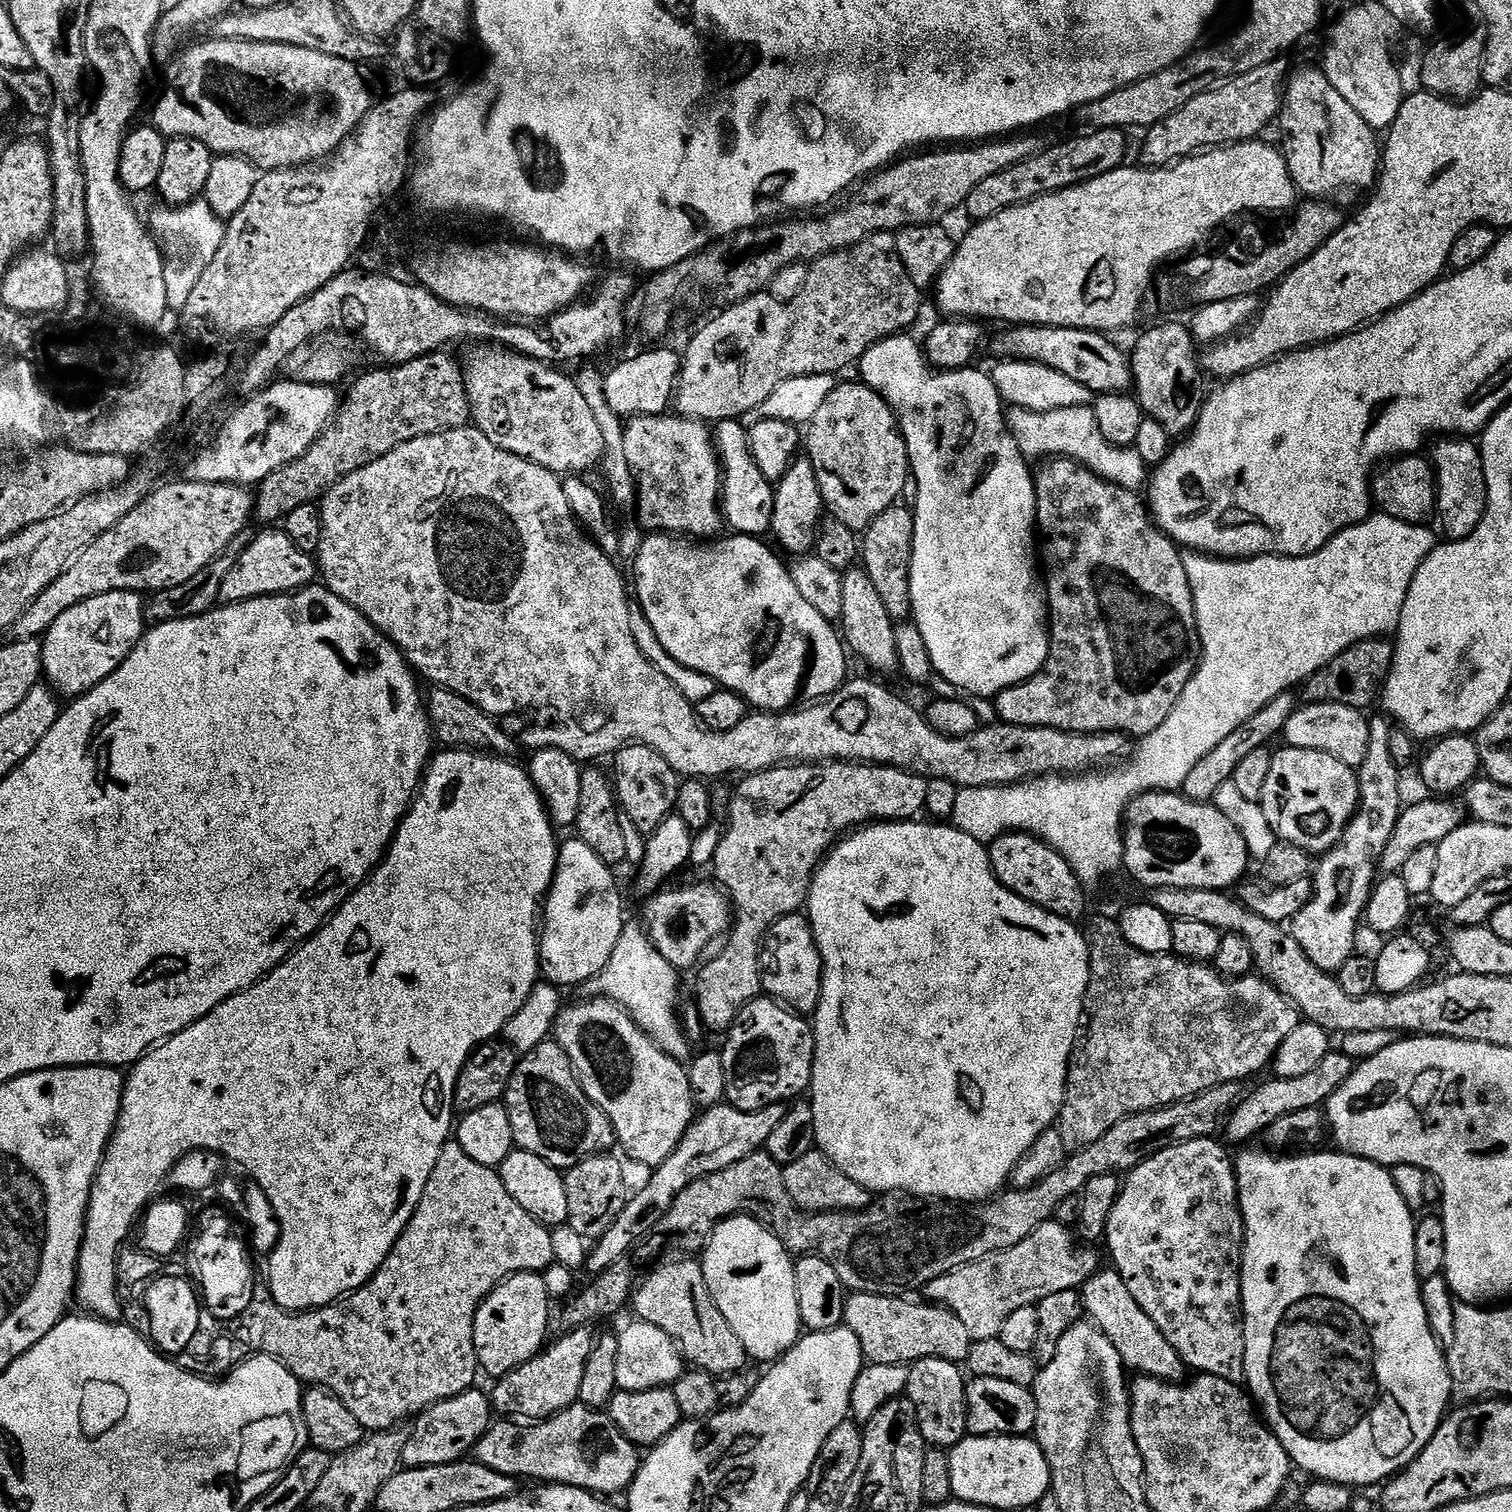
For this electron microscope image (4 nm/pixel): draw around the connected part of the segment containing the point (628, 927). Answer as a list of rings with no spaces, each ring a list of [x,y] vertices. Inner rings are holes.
[[[625,923],[624,933],[618,938],[618,946],[614,946],[614,954],[610,954],[610,962],[593,980],[583,985],[583,995],[588,998],[612,1000],[627,1010],[630,1018],[644,1031],[651,1040],[666,1054],[684,1062],[689,1059],[688,1043],[681,1017],[676,1016],[676,1003],[680,1000],[681,973],[650,942],[647,932],[639,923]]]

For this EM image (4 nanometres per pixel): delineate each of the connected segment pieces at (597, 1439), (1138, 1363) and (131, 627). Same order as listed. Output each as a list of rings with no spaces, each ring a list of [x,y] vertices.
[[[575,1403],[571,1408],[562,1410],[556,1416],[550,1416],[546,1420],[541,1420],[539,1422],[529,1423],[528,1428],[520,1429],[516,1422],[496,1422],[493,1423],[492,1427],[486,1430],[486,1434],[482,1439],[480,1439],[474,1449],[475,1459],[479,1460],[480,1463],[490,1466],[490,1470],[498,1470],[498,1474],[506,1474],[507,1476],[514,1476],[517,1478],[523,1478],[525,1476],[528,1480],[536,1480],[532,1482],[543,1482],[544,1484],[565,1484],[566,1486],[574,1486],[575,1488],[584,1488],[587,1492],[595,1492],[604,1498],[616,1498],[619,1494],[627,1493],[628,1489],[631,1488],[634,1478],[638,1474],[640,1465],[642,1463],[642,1452],[637,1445],[631,1444],[628,1439],[622,1435],[620,1431],[616,1429],[616,1423],[612,1421],[611,1416],[605,1414],[603,1411],[597,1410],[595,1408],[590,1408],[586,1404]]]
[[[1115,1270],[1094,1273],[1084,1283],[1082,1299],[1085,1313],[1090,1317],[1091,1323],[1104,1332],[1106,1338],[1110,1338],[1110,1342],[1114,1342],[1114,1350],[1118,1350],[1125,1369],[1137,1368],[1137,1373],[1169,1382],[1180,1382],[1185,1379],[1184,1359],[1177,1354],[1174,1346],[1170,1346],[1170,1342],[1166,1342],[1162,1330],[1154,1326],[1150,1314],[1146,1314],[1146,1310],[1142,1310],[1138,1302],[1134,1302],[1134,1294],[1130,1294],[1126,1282],[1122,1282]]]
[[[108,591],[63,611],[41,641],[47,683],[67,698],[79,698],[101,684],[133,652],[144,635],[144,605],[139,592]]]

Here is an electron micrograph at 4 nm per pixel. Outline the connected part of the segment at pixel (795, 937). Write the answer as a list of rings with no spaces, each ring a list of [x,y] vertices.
[[[793,914],[775,920],[762,941],[760,953],[760,987],[771,999],[808,1018],[820,1001],[824,963],[807,915]]]

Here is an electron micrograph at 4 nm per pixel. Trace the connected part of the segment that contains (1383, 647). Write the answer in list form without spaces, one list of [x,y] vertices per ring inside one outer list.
[[[1391,639],[1359,640],[1354,646],[1342,650],[1338,658],[1330,658],[1322,670],[1318,670],[1302,685],[1304,704],[1337,704],[1368,710],[1372,703],[1381,699],[1388,672],[1392,669],[1394,644]]]

